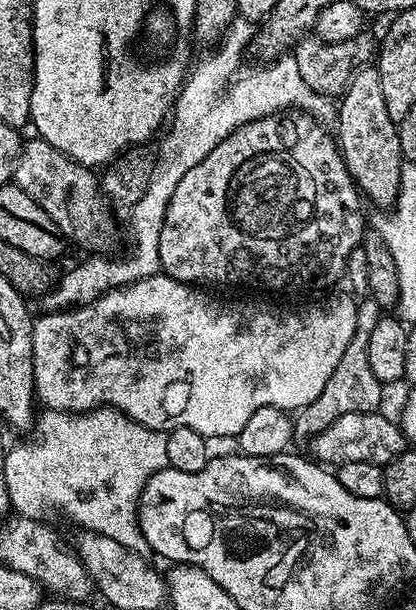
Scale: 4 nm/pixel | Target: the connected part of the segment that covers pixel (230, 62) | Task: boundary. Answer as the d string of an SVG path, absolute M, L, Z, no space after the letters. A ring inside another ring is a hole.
M237 16L228 30L221 35L210 58L192 67L185 79L185 85L171 111L171 121L164 131L165 139L157 150L157 158L153 162L153 173L143 196L128 211L129 230L133 233L133 255L130 258L105 258L109 256L89 256L82 266L73 266L61 278L61 283L54 285L44 295L44 309L56 312L62 308L85 306L93 302L108 290L120 290L141 278L149 278L161 270L159 260L159 232L163 228L163 220L167 212L167 204L171 200L171 192L175 192L175 184L195 168L213 149L227 137L232 130L238 130L243 124L254 122L260 118L280 115L296 108L318 120L330 117L330 99L317 94L307 86L299 76L298 65L291 56L282 56L270 61L262 70L253 70L242 78L237 78L233 86L229 86L229 74L237 70L241 62L241 53L253 41L254 23Z

